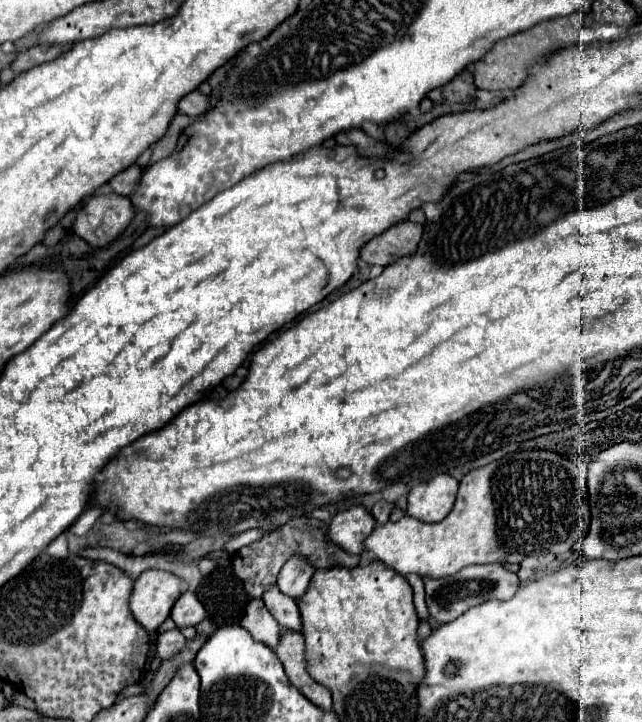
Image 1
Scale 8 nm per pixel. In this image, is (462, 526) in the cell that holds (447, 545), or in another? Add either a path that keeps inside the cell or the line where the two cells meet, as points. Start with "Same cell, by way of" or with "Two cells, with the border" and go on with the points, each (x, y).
Same cell, by way of (456, 544)

